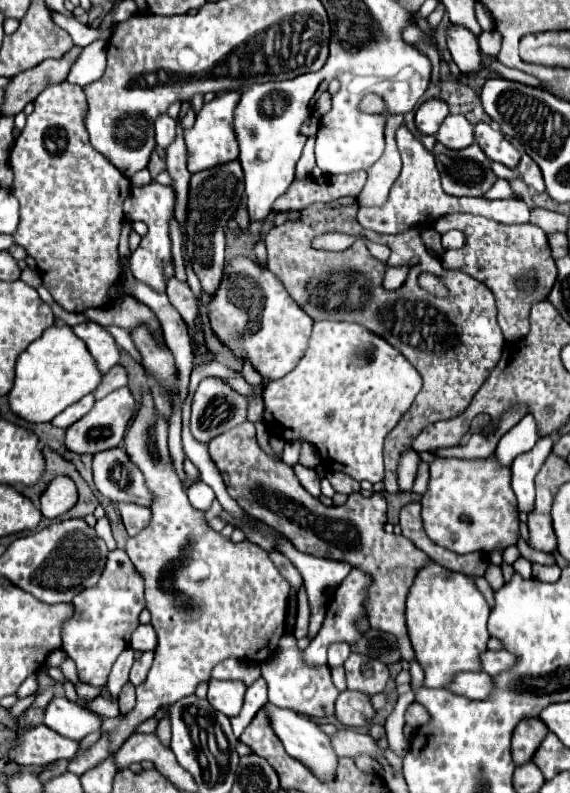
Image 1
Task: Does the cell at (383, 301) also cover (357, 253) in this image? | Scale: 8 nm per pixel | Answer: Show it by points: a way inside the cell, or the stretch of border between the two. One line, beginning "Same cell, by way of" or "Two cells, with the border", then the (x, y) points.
Same cell, by way of (368, 276)

